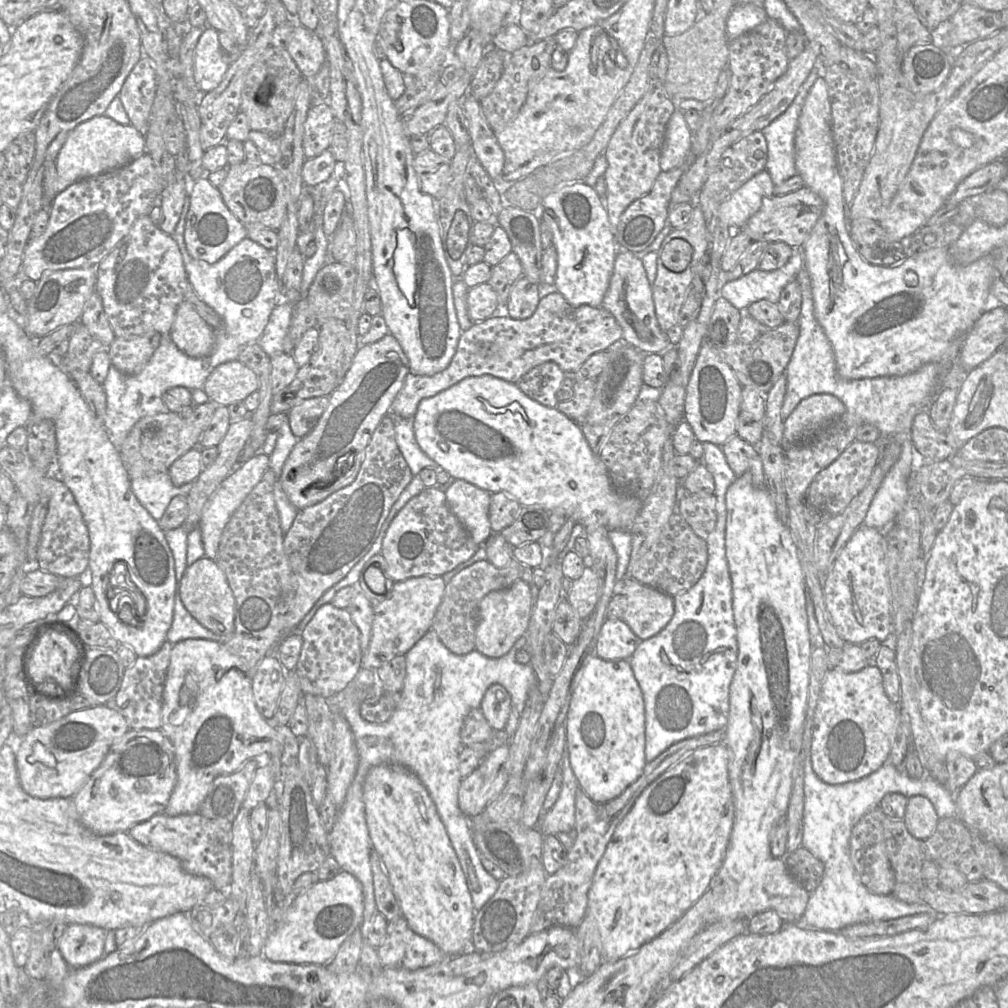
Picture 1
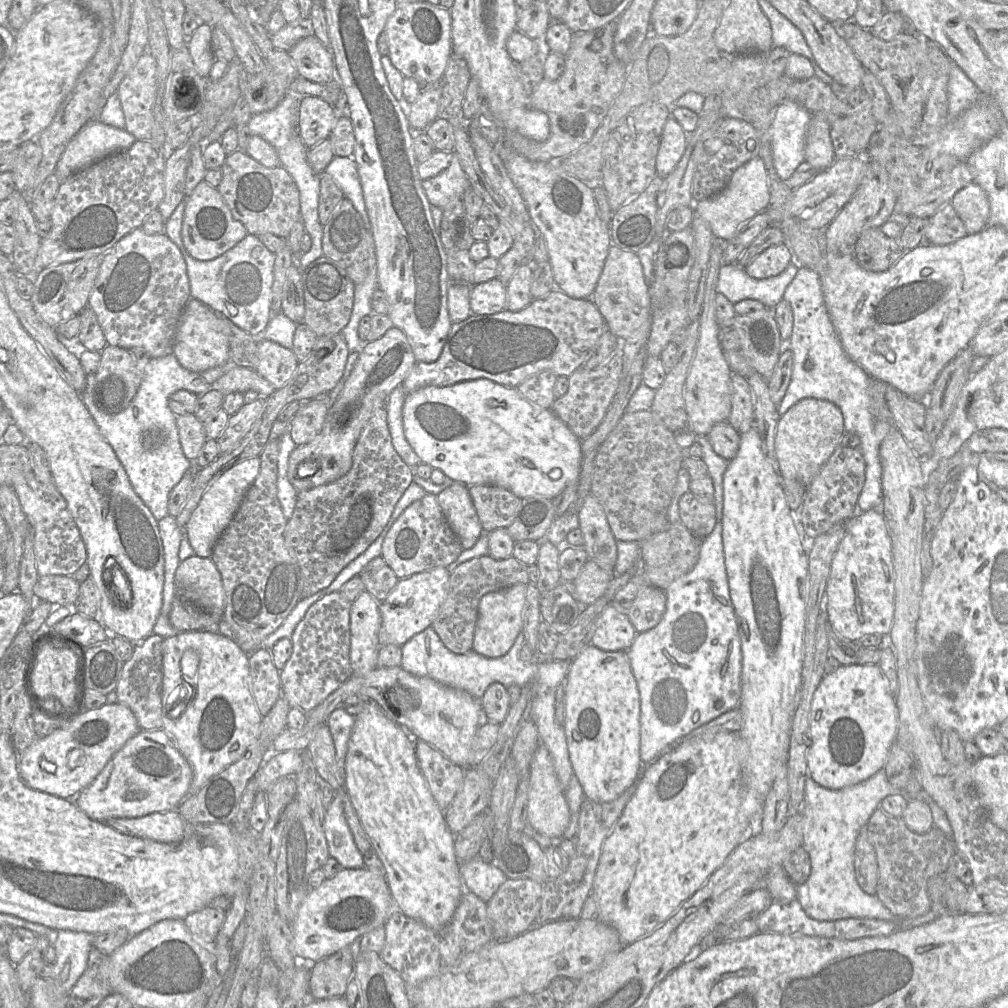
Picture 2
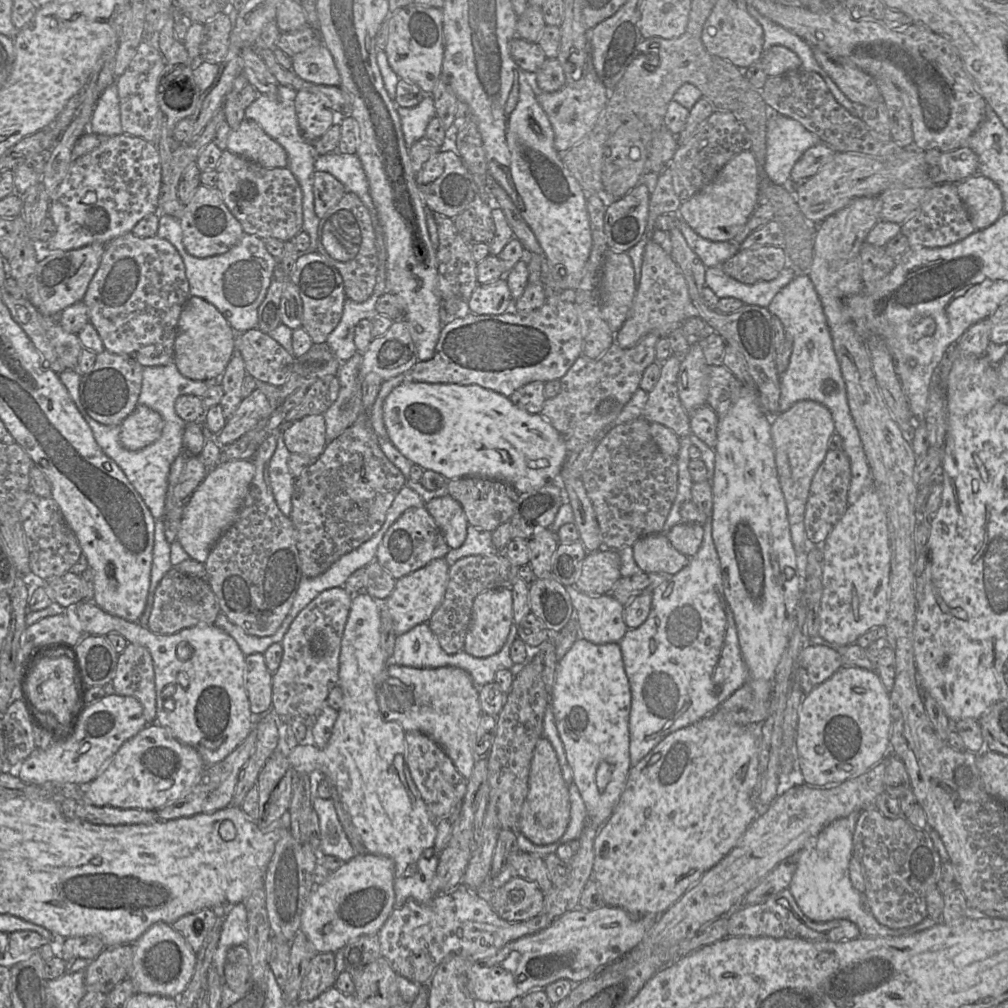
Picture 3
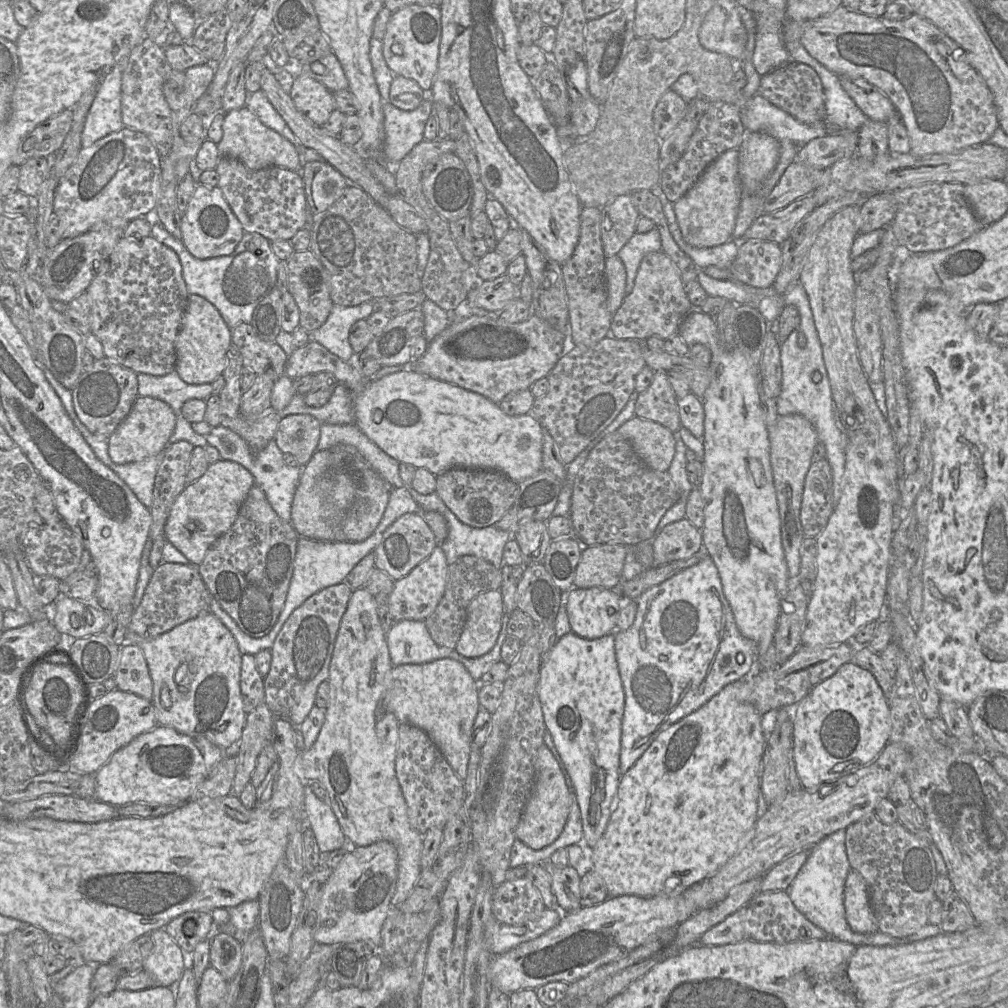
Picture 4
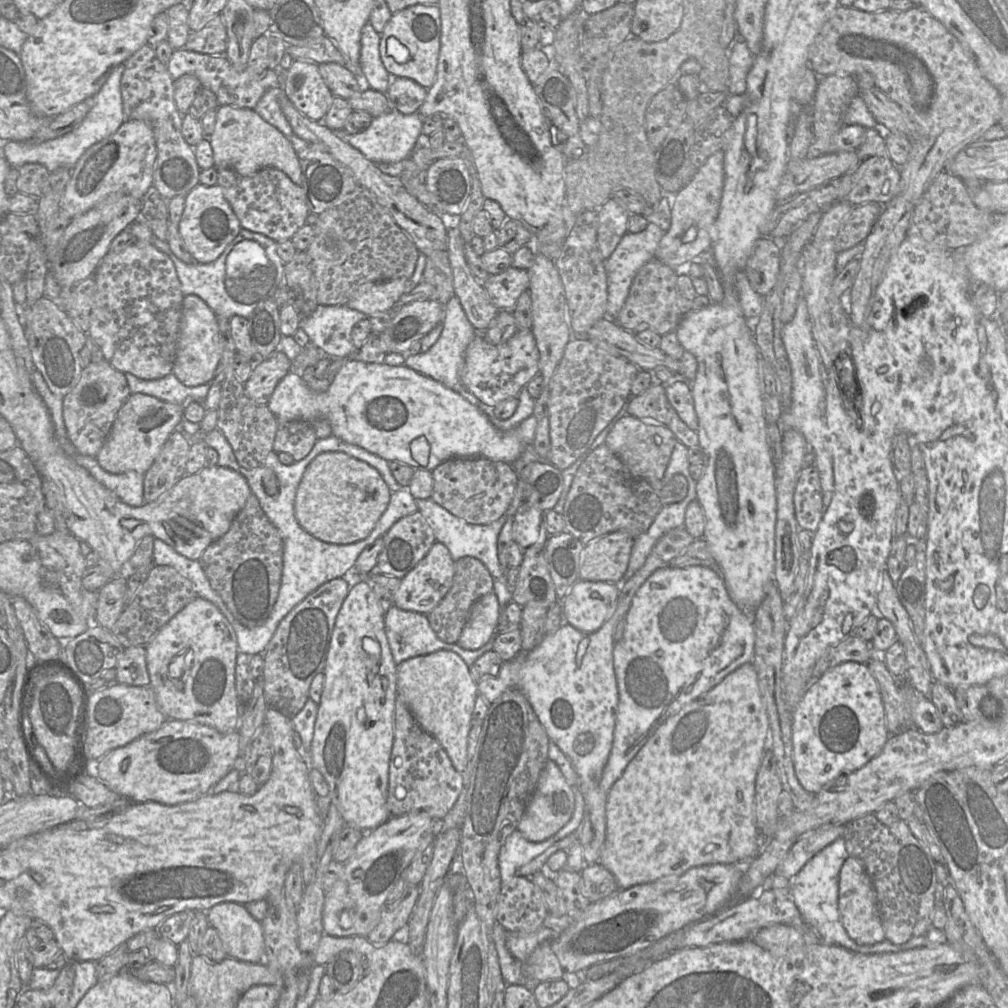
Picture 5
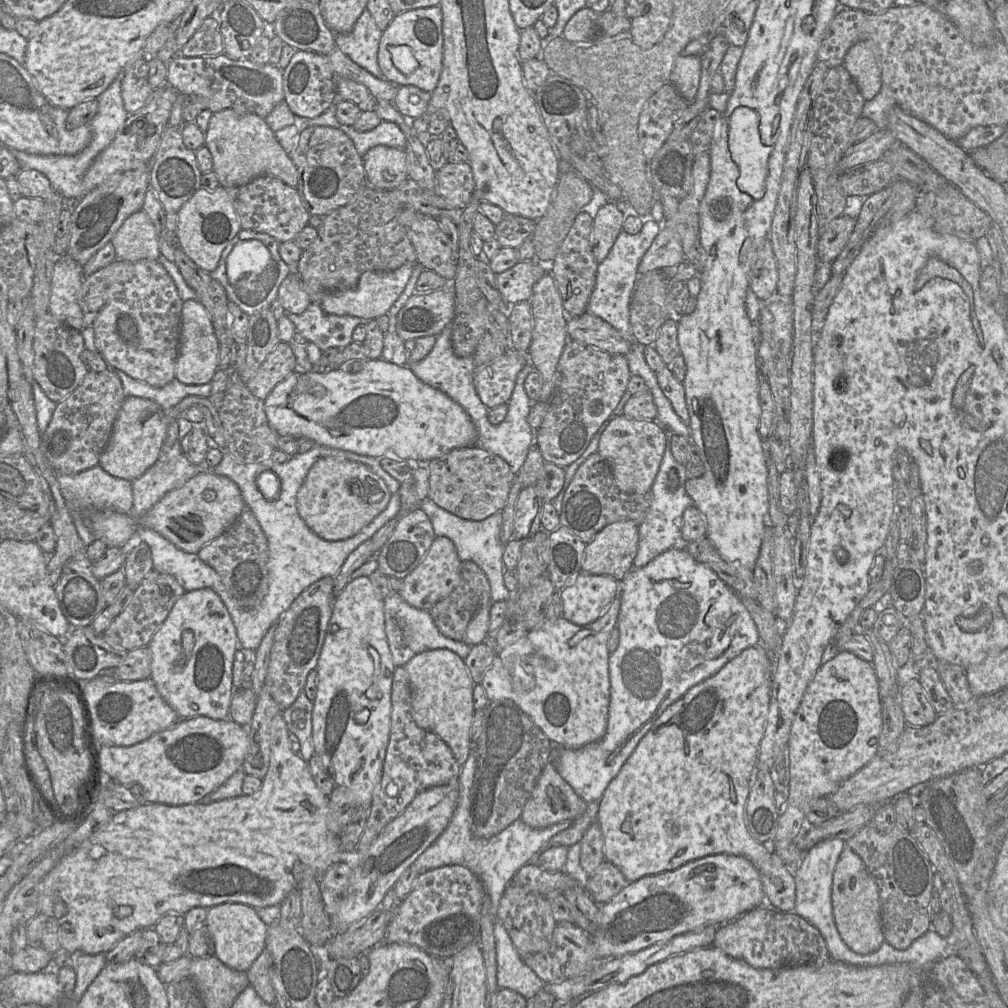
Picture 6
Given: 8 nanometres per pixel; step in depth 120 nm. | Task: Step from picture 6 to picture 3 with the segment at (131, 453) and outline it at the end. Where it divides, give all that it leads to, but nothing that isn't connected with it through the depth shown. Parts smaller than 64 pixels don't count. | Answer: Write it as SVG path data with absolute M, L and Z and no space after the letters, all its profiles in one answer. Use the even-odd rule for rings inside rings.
M138 404L120 424L120 442L127 450L141 450L159 439L163 426L156 411Z

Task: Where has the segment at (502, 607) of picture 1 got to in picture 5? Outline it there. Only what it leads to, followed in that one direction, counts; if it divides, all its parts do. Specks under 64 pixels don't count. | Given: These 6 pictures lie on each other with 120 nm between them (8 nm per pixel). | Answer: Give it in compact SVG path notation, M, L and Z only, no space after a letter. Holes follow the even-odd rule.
M494 592L481 597L472 606L458 644L468 650L484 646L497 634L501 606Z

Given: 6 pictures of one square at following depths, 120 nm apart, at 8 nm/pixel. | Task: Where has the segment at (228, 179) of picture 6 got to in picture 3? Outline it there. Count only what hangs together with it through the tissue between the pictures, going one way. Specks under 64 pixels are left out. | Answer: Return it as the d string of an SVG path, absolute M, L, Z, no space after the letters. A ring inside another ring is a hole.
M246 118L238 129L231 130L229 133L226 150L265 168L284 168L288 164L287 153L284 148L268 136L255 121Z

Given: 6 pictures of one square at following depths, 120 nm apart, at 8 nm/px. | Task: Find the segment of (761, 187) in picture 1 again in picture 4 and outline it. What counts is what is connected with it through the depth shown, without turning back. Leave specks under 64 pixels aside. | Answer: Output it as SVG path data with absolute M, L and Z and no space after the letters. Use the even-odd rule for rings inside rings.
M738 149L719 155L702 173L688 192L674 203L674 210L684 240L695 247L713 247L733 238L743 191L738 176Z

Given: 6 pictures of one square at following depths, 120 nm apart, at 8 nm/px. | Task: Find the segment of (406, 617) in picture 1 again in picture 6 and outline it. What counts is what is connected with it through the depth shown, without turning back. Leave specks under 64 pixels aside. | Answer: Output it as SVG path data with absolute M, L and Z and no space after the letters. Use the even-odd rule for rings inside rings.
M436 536L422 562L403 579L403 587L399 593L413 607L431 610L459 585L461 565L454 542L448 537Z

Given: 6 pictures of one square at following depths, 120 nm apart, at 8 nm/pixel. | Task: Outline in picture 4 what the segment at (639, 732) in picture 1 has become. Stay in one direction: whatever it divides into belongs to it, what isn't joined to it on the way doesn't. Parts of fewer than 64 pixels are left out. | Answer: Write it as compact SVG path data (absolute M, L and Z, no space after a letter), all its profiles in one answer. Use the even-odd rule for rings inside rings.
M573 632L565 634L543 655L538 682L546 730L552 735L575 788L583 826L582 842L584 851L588 851L588 857L589 850L595 847L606 830L621 778L619 758L625 693L616 660L614 639L613 633L597 639L585 639Z

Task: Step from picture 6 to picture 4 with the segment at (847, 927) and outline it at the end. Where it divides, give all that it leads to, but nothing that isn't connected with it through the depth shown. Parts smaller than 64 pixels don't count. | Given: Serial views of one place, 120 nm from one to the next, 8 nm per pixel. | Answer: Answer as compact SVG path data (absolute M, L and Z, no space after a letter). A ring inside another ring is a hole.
M853 869L845 881L844 908L847 923L853 932L871 934L878 930L868 887L860 873Z

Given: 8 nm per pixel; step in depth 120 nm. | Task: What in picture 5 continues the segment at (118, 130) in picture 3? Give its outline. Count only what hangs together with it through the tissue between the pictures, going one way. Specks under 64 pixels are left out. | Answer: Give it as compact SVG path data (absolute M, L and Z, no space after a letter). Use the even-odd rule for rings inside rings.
M122 63L111 72L98 93L91 99L91 108L86 117L71 132L43 142L2 141L1 149L10 167L19 168L26 163L39 163L49 172L60 167L72 169L89 147L114 134L126 121L120 84L124 71L125 65Z

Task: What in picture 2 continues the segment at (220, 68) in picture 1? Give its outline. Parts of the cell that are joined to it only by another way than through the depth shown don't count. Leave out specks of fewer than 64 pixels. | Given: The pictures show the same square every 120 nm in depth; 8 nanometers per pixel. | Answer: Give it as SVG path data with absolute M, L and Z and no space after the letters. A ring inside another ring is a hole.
M202 24L187 38L187 48L197 72L203 78L208 78L215 57L211 48L212 27Z

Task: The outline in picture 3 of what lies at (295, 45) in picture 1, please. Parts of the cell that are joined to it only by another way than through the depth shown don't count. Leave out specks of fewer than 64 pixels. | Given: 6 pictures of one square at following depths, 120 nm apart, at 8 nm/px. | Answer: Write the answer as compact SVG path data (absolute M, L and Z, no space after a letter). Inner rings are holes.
M323 43L294 55L291 60L292 71L304 81L340 86L340 75L334 59Z

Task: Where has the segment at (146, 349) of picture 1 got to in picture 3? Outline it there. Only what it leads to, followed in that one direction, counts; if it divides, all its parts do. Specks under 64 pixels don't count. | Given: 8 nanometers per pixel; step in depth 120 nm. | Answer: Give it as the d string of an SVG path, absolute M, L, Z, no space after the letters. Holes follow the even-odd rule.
M103 350L92 369L81 374L79 396L87 414L103 425L120 425L138 405L144 367L134 359Z

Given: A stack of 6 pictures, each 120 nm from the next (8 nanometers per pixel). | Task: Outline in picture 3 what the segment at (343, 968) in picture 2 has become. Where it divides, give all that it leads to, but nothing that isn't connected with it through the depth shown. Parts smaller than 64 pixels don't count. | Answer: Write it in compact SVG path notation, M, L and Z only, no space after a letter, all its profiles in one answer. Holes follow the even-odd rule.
M316 953L303 978L298 1002L310 1002L333 987L337 977L335 954Z

